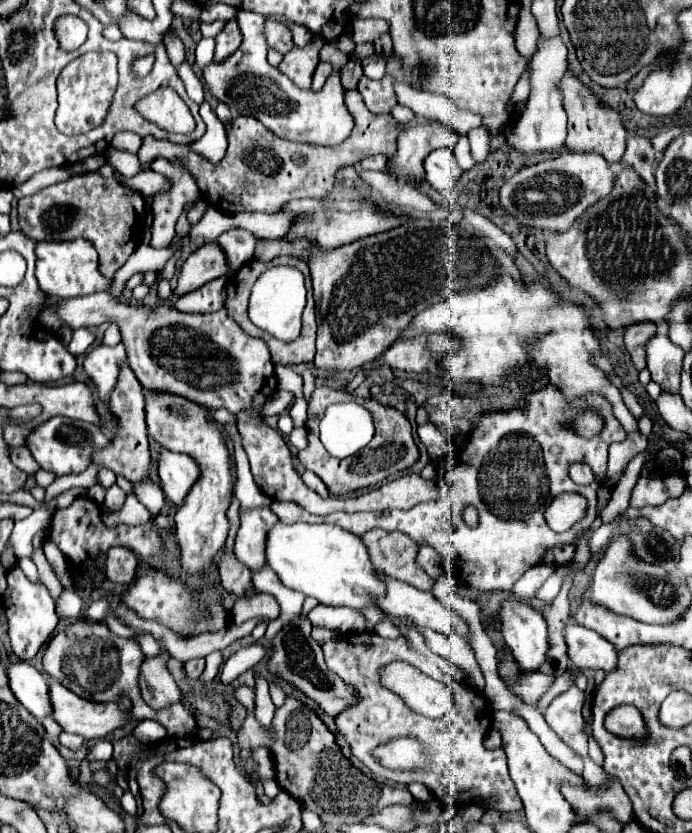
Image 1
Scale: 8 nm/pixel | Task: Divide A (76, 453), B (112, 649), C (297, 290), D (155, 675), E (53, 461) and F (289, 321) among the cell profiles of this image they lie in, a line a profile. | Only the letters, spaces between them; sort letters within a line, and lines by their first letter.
A E
B
C F
D

